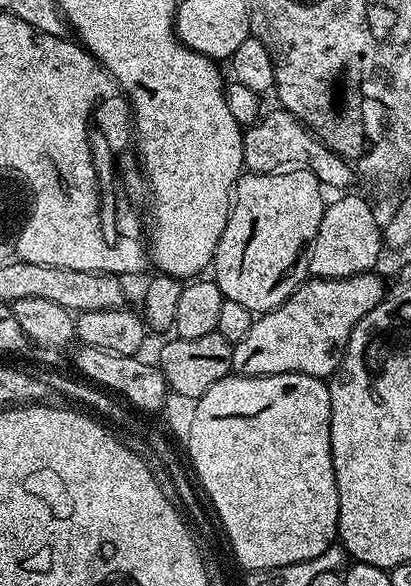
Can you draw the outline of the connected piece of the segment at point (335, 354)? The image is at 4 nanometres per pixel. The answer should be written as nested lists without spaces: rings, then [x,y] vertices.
[[[365,273],[345,279],[309,278],[301,283],[298,290],[282,306],[253,318],[250,333],[246,333],[246,337],[242,337],[242,341],[233,346],[232,371],[238,375],[298,373],[327,380],[340,368],[340,363],[344,360],[344,348],[348,346],[358,321],[367,319],[370,309],[377,307],[384,298],[384,283],[376,273]]]

